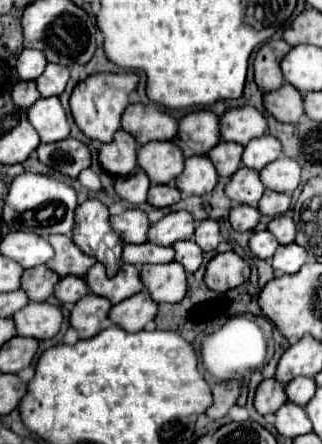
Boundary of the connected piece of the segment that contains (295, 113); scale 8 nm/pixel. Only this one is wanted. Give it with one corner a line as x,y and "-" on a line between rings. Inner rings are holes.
283,84
279,90
265,92
263,106
279,122
287,122
287,124
295,124
303,116
301,92
297,88
293,88
291,84

